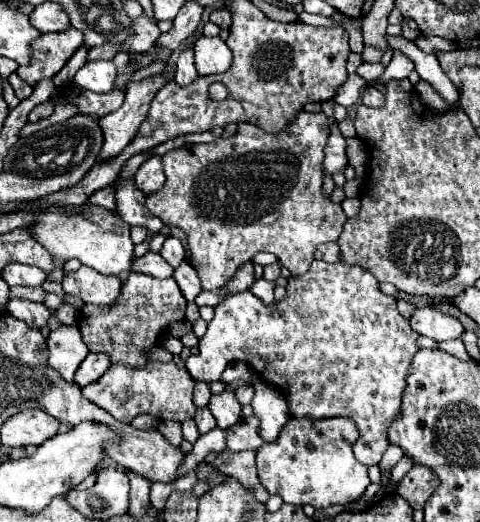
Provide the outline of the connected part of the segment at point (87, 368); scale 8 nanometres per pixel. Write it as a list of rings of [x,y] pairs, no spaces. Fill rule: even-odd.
[[[89,354],[81,362],[81,368],[75,372],[75,382],[83,388],[83,386],[99,380],[99,376],[103,376],[109,366],[111,366],[111,362],[109,362],[107,356],[103,356],[103,354]]]

